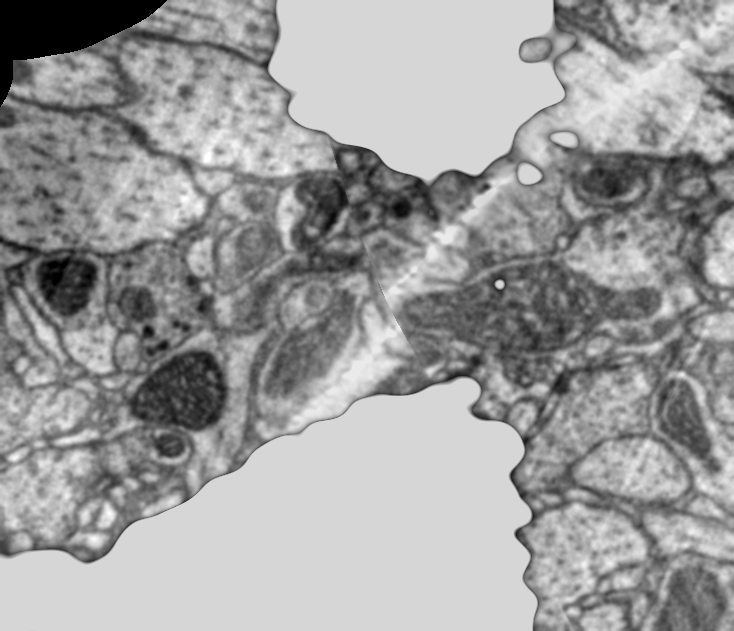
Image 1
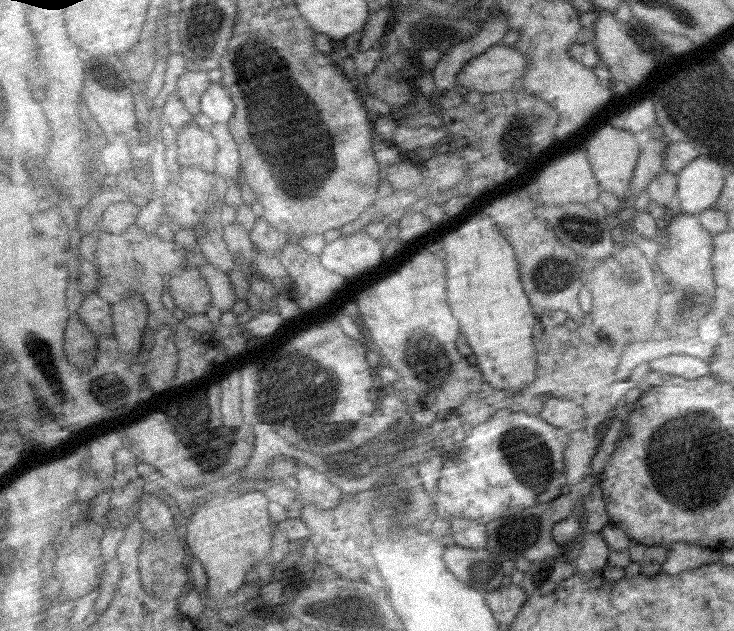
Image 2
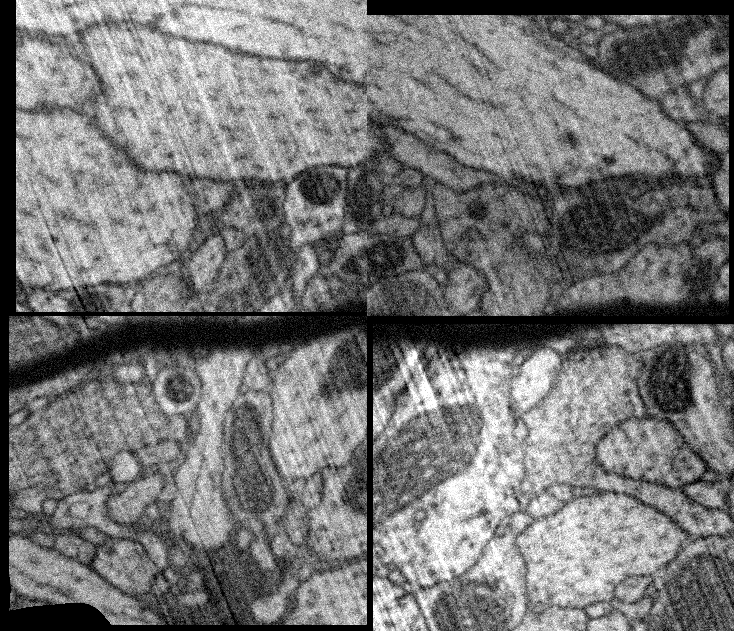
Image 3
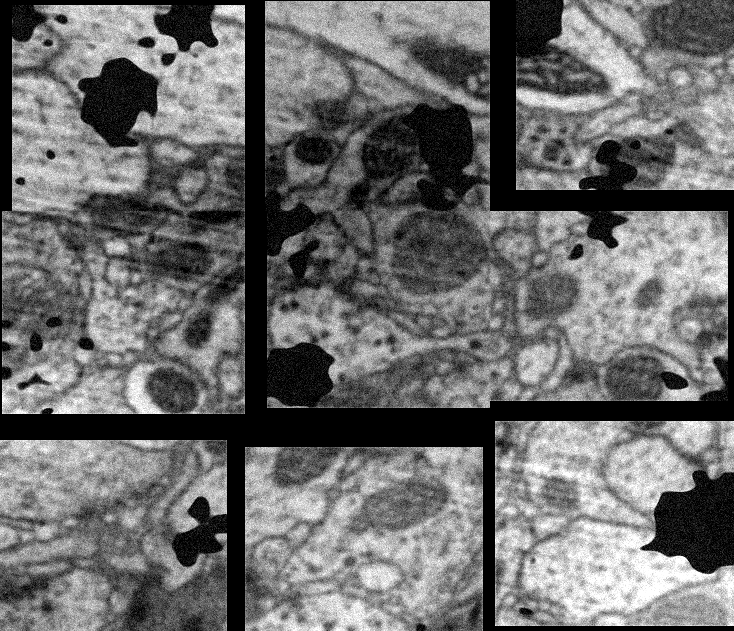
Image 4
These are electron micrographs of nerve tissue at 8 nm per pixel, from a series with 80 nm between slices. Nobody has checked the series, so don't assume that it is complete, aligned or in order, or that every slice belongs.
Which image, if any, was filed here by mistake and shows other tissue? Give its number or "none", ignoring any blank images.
2

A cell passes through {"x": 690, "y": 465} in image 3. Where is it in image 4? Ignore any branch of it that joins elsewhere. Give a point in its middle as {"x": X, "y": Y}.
{"x": 648, "y": 472}

